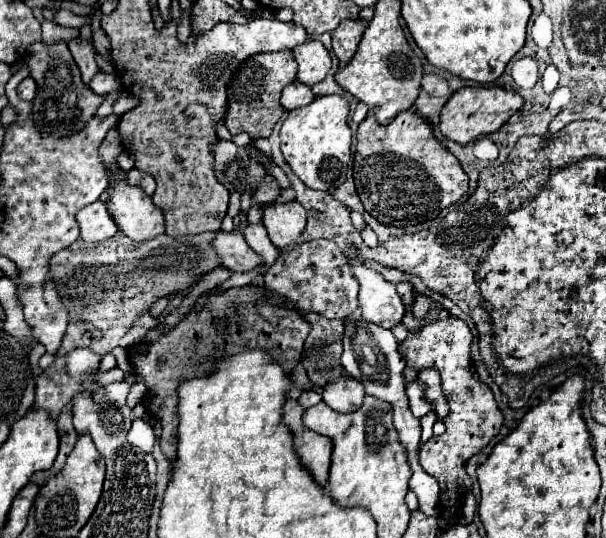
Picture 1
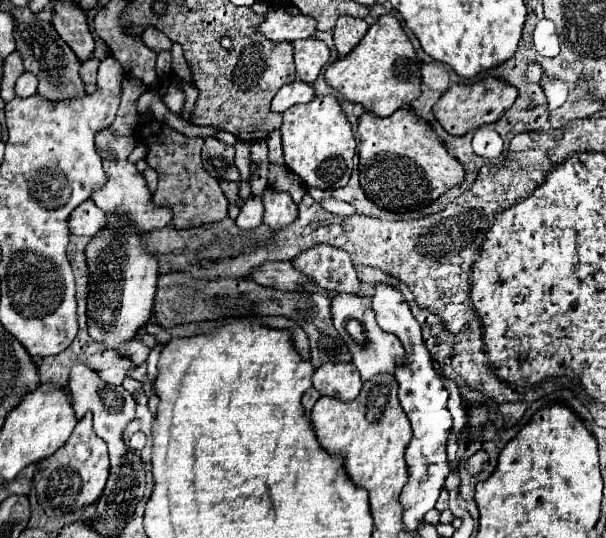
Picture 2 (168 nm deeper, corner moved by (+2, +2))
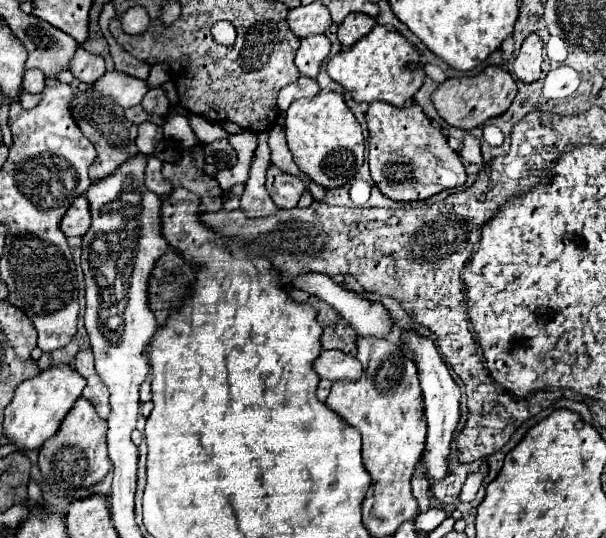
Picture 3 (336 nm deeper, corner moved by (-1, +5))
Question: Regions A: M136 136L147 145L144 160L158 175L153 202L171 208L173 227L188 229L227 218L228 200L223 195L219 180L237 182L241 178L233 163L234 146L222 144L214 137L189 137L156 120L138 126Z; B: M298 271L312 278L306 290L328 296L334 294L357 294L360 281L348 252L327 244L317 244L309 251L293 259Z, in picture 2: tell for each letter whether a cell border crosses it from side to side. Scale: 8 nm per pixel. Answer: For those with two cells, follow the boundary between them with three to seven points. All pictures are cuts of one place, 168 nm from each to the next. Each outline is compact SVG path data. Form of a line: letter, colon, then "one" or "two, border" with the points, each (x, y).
A: two, border (204, 139), (199, 154), (202, 165), (210, 175), (218, 180)
B: one

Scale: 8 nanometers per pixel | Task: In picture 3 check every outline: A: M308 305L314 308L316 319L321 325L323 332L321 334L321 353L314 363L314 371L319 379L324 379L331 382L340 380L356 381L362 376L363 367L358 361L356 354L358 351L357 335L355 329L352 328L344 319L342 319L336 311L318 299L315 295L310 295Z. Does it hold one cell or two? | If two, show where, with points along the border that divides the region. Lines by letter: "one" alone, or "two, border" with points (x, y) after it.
A: two, border (321, 350), (336, 349), (354, 357)

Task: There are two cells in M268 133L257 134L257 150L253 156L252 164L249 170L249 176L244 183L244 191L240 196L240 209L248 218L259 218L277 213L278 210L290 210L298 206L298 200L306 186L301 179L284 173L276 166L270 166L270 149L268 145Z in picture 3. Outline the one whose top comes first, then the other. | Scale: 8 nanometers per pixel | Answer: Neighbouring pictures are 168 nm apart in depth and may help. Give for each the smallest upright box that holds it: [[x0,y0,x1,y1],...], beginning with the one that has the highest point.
[[240,133,279,218],[265,166,306,210]]

